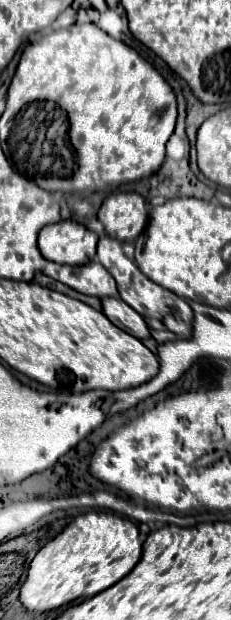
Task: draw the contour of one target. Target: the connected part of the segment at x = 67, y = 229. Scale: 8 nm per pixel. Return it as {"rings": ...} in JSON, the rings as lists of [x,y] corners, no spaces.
{"rings":[[[61,220],[39,232],[39,252],[57,264],[87,264],[95,258],[95,248],[97,236],[75,220]]]}

